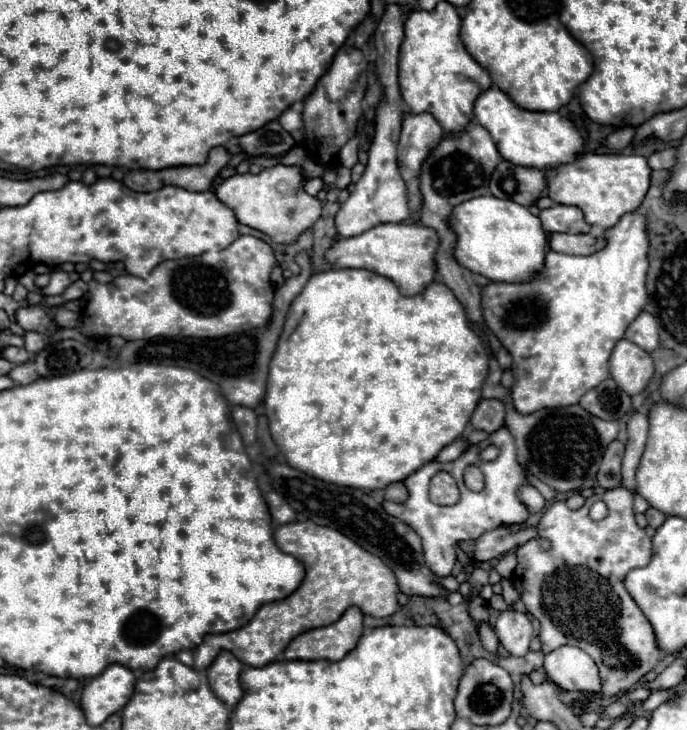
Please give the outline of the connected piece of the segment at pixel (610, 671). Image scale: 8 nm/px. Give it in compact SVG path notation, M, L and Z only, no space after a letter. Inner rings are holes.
M619 486L607 490L605 494L595 494L587 498L579 510L569 510L565 502L553 502L539 518L537 538L531 538L517 548L519 564L511 576L511 582L521 594L521 600L525 602L527 610L541 622L541 642L575 644L585 650L599 668L599 678L603 680L603 688L599 692L601 698L611 698L619 692L627 692L665 656L663 650L657 646L651 622L645 618L641 608L635 604L635 600L623 586L623 578L629 570L647 566L651 560L651 538L635 522L631 490ZM597 500L603 500L607 504L609 514L603 520L595 522L589 518L589 508ZM537 538L549 540L551 548L543 550Z

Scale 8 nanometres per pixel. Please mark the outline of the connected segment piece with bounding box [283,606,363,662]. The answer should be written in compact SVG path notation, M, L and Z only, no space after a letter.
M357 606L345 610L345 614L321 628L307 630L293 638L283 652L285 660L341 660L351 652L361 638L363 614Z

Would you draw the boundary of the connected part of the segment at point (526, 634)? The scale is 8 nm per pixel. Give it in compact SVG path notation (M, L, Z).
M505 610L497 618L495 634L509 654L525 656L529 652L529 642L533 638L533 624L525 614Z

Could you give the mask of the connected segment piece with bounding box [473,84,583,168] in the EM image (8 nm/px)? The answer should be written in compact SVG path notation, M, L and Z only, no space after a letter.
M495 84L481 92L475 100L473 116L483 128L491 132L499 154L509 160L511 164L519 166L535 166L535 168L555 168L559 164L567 164L575 158L577 152L583 148L583 138L575 124L561 116L559 112L527 112L517 108L505 92L501 92Z

